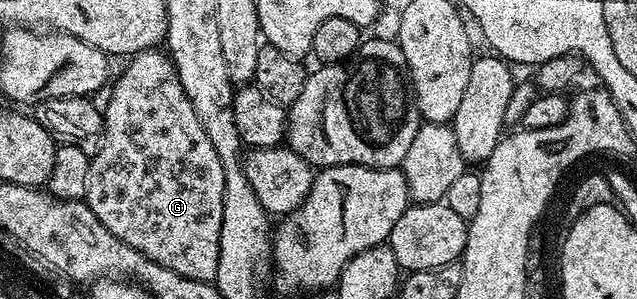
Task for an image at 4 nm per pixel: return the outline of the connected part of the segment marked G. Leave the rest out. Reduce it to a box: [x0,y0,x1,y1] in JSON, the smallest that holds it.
[84,48,223,283]

